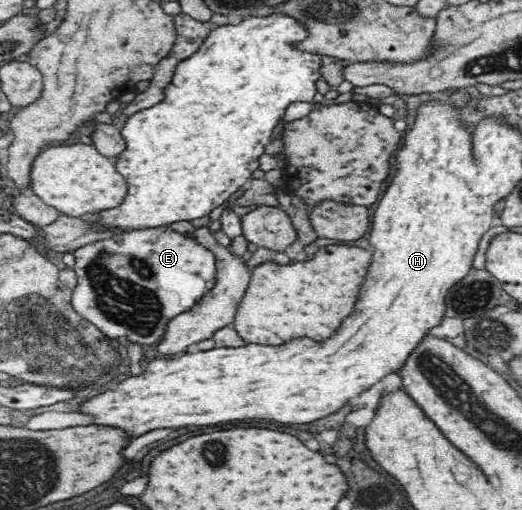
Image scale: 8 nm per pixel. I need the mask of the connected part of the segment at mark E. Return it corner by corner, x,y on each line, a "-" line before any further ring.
169,226
119,232
75,251
74,270
78,279
72,289
71,306
87,321
97,326
109,339
126,337
141,345
159,343
173,316
189,311
215,285
215,254
193,236
179,233

